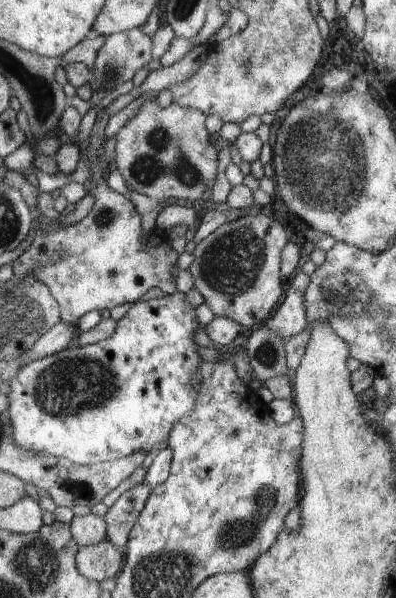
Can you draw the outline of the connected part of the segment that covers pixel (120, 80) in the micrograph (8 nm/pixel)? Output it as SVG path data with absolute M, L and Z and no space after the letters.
M139 28L107 36L101 50L97 53L94 66L87 78L87 83L93 93L99 93L99 91L114 92L119 85L130 81L137 71L148 66L152 61L152 47L152 39Z

